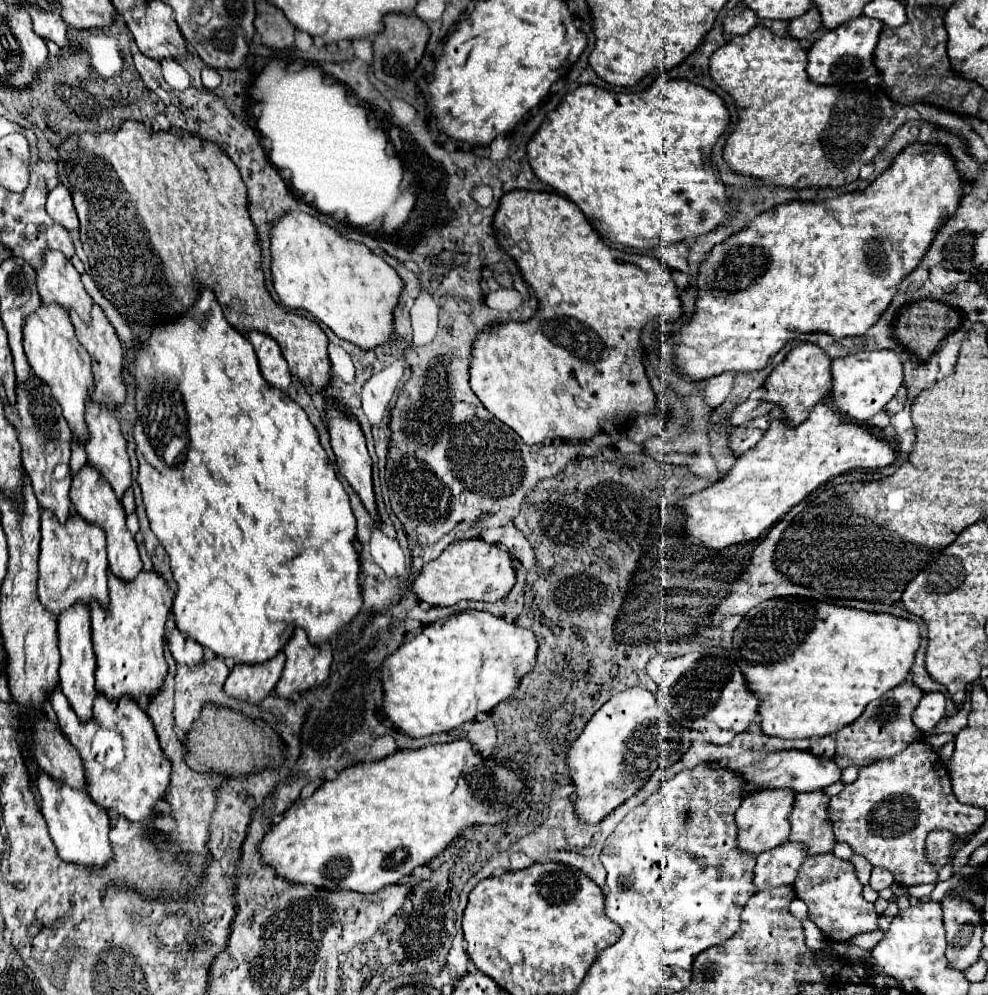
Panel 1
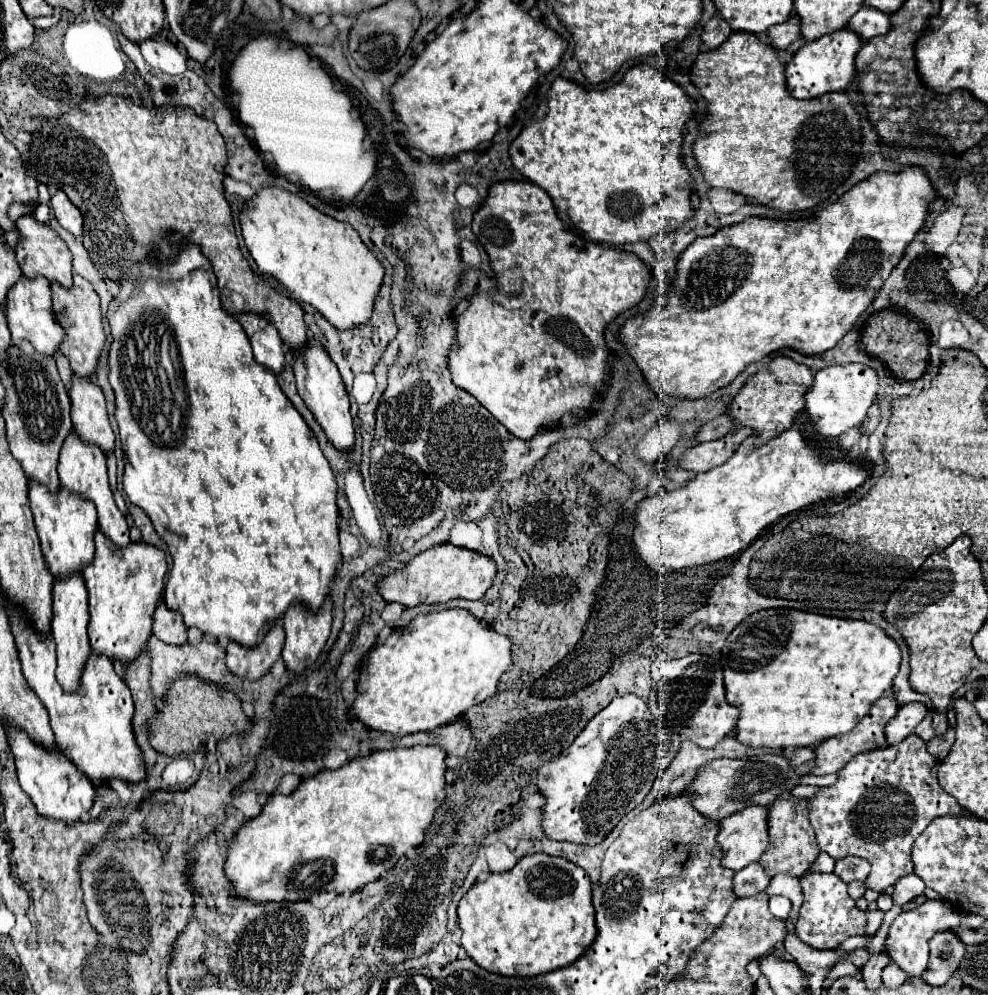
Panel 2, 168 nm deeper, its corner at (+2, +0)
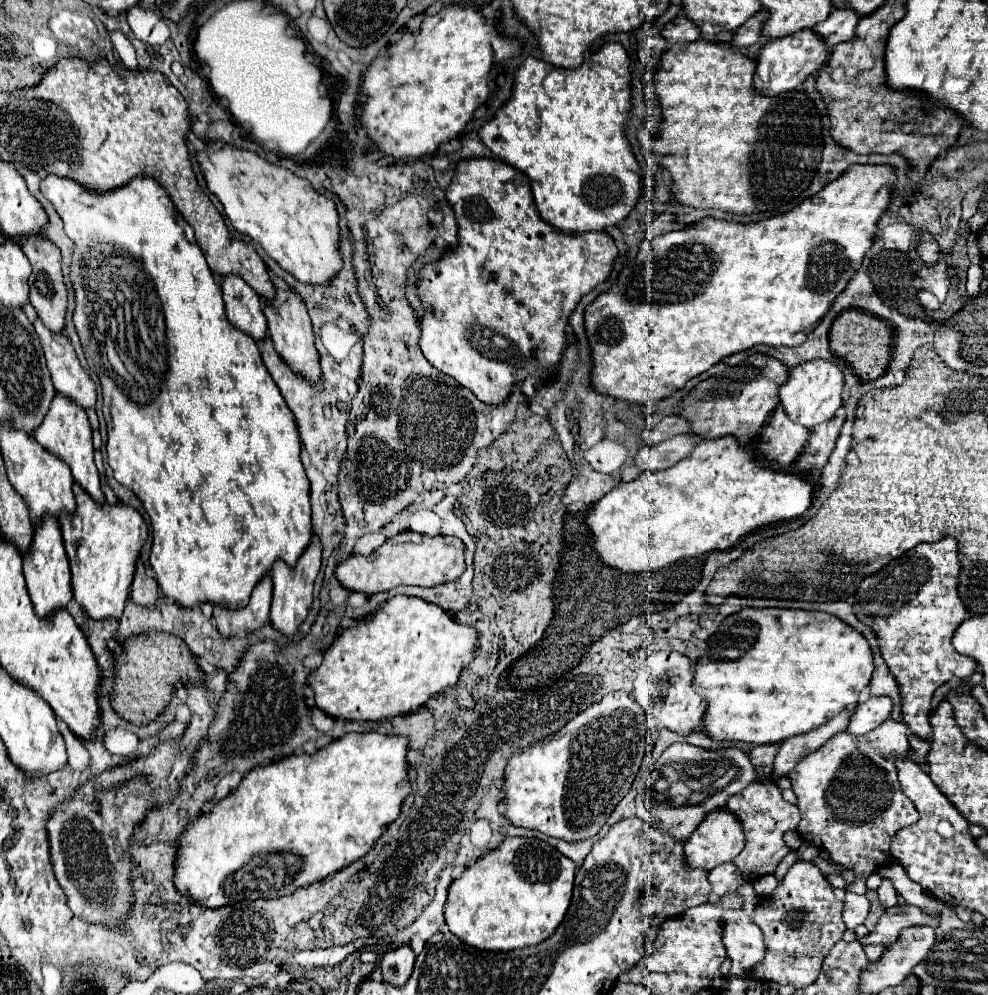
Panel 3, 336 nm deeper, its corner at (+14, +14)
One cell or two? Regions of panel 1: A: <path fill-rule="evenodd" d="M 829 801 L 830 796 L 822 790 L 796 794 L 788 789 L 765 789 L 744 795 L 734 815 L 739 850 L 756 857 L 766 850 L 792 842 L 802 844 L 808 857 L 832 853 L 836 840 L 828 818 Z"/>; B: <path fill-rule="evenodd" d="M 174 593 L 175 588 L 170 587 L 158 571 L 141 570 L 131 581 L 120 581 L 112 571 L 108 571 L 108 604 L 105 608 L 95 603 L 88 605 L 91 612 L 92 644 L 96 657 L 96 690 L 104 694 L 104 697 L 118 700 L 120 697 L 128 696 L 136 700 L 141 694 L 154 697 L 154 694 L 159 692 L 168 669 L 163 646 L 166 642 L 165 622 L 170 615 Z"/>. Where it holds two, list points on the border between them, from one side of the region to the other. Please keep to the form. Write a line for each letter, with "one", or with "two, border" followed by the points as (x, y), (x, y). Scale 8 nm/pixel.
A: two, border (796, 794), (792, 810), (789, 814), (789, 832), (786, 841)
B: one

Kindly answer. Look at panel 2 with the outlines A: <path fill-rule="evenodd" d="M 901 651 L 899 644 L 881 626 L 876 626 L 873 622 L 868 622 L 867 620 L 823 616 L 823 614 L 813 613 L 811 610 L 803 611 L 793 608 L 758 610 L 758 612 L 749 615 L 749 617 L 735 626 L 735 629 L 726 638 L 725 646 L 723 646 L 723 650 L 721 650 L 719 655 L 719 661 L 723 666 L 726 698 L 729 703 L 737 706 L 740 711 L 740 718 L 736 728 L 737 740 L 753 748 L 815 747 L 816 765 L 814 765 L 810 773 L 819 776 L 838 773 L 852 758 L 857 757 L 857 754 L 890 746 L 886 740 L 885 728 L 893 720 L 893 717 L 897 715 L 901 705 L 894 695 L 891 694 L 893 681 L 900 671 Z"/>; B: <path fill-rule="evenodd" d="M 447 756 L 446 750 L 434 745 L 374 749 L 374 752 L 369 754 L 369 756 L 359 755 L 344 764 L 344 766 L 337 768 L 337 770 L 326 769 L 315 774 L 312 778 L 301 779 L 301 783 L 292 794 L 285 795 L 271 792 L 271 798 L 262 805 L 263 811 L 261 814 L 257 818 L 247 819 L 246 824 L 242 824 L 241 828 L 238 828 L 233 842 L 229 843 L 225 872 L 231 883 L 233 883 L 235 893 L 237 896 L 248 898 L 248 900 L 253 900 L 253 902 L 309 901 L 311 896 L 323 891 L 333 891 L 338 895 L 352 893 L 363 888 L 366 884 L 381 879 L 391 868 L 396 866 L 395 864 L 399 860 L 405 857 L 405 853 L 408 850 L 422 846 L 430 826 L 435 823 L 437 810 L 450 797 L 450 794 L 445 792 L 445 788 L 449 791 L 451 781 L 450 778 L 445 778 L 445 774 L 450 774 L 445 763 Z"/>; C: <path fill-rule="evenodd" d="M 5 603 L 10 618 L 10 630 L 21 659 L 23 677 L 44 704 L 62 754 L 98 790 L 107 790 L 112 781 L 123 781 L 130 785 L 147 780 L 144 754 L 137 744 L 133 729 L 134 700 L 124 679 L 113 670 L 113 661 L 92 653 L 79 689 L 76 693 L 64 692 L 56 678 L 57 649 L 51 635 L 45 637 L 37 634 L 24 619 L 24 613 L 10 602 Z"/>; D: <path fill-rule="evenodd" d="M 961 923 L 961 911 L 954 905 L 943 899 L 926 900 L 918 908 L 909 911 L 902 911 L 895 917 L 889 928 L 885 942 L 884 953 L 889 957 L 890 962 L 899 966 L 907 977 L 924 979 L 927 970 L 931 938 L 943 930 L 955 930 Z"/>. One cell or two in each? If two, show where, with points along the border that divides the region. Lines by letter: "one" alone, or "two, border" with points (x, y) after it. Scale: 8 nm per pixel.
A: two, border (890, 694), (882, 695), (869, 708), (868, 712), (846, 733), (827, 737), (815, 747)
B: one
C: one
D: one

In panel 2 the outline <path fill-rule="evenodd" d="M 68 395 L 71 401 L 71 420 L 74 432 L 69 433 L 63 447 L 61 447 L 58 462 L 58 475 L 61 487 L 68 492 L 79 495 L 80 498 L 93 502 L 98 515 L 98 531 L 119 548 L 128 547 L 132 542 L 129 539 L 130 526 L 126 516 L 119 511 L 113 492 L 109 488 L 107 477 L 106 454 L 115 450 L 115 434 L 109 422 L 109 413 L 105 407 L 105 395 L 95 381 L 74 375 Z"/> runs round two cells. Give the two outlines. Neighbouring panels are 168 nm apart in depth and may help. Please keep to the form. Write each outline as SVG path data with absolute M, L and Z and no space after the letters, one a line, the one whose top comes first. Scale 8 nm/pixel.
M74 375L68 395L71 420L76 435L85 445L92 445L107 454L115 450L115 434L105 407L105 395L95 381Z
M75 432L69 433L63 447L61 447L58 462L58 475L61 487L68 492L79 495L80 498L93 502L98 515L98 531L110 540L113 545L119 548L128 547L132 542L129 539L130 526L127 524L126 516L119 511L113 492L109 488L107 477L106 454L92 445L85 445Z

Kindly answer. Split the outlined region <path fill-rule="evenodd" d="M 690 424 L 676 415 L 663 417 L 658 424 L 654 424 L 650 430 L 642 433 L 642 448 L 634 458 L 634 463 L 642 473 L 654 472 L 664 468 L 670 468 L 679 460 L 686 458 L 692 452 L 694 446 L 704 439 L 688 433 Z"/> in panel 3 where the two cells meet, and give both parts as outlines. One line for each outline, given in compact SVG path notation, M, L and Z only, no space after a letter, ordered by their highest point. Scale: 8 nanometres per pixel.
M676 415L663 417L650 430L643 431L641 443L643 446L652 446L678 434L688 433L690 424Z
M690 433L678 434L652 446L642 446L634 463L642 473L670 468L686 458L694 446L704 439Z

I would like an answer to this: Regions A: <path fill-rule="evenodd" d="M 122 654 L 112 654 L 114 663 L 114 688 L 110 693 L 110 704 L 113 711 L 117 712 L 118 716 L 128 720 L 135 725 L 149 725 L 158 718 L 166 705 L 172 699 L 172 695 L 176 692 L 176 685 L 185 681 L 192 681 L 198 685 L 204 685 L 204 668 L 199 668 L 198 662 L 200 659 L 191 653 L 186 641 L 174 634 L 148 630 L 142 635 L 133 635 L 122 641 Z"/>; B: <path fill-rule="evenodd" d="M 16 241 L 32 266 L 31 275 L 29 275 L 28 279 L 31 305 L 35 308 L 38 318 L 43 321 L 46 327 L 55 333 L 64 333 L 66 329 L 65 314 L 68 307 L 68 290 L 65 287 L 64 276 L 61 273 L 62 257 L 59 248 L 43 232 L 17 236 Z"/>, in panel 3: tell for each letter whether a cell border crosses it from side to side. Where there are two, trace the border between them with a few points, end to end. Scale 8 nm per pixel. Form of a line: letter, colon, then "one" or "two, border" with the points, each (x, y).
A: one
B: one

